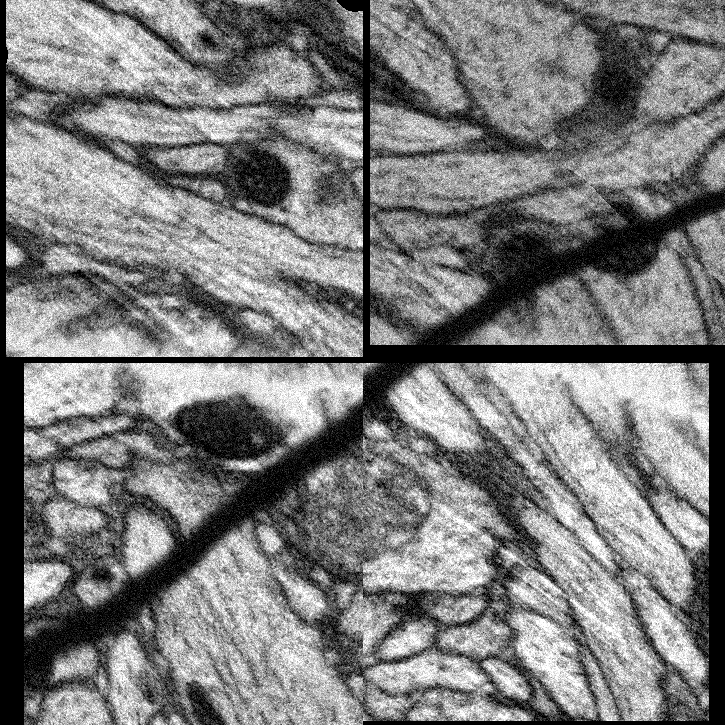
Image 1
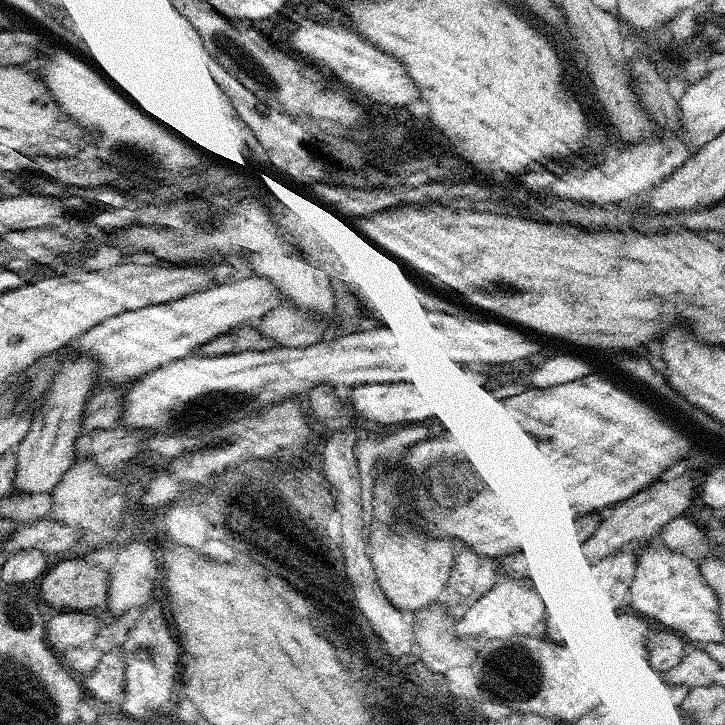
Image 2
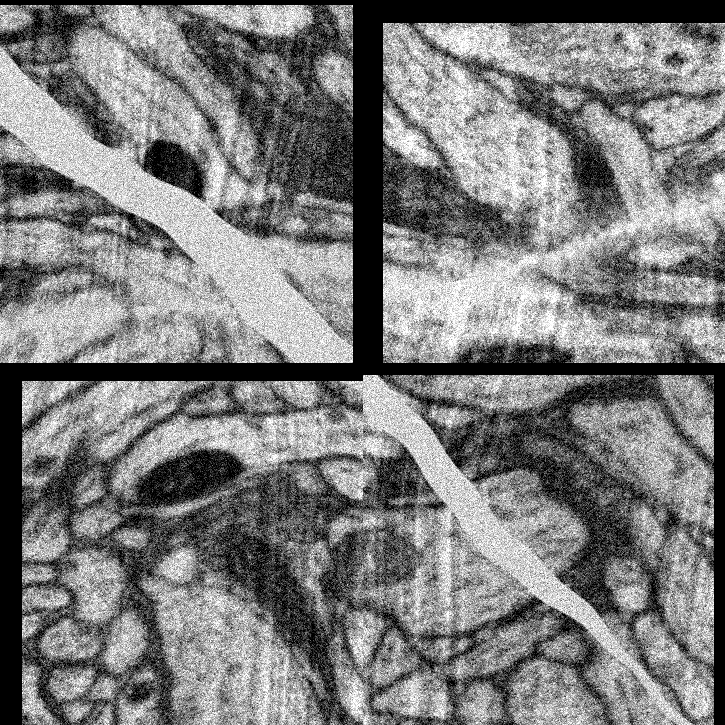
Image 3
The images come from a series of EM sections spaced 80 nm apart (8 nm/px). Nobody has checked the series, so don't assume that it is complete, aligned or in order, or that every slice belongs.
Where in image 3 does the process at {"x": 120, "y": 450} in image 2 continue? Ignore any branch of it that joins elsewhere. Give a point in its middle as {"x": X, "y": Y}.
{"x": 93, "y": 523}

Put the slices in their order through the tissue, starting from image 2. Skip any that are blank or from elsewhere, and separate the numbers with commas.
2, 3, 1

